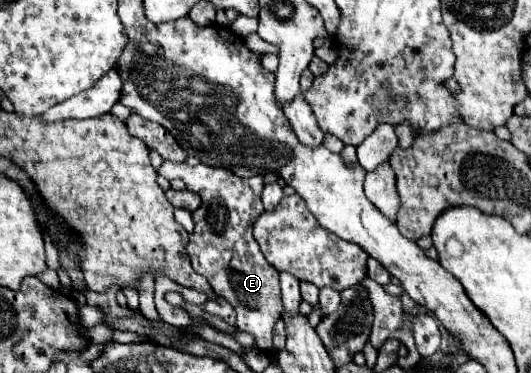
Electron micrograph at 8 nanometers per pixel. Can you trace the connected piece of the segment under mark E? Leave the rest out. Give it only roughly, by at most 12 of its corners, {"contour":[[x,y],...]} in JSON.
{"contour":[[168,160],[200,194],[192,268],[232,304],[254,346],[276,352],[278,270],[252,236],[260,174]]}

